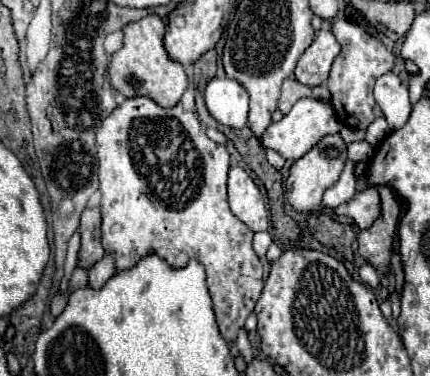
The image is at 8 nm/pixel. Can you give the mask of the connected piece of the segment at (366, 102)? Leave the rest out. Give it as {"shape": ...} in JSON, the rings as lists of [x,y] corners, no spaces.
{"shape":[[[345,19],[333,21],[333,35],[341,43],[341,53],[333,61],[327,87],[331,91],[331,105],[337,113],[337,119],[345,127],[353,129],[367,129],[369,123],[375,119],[375,99],[373,99],[373,85],[375,81],[389,73],[395,63],[395,55],[385,49],[381,41],[377,41],[373,35],[365,33],[359,25],[349,23]]]}

